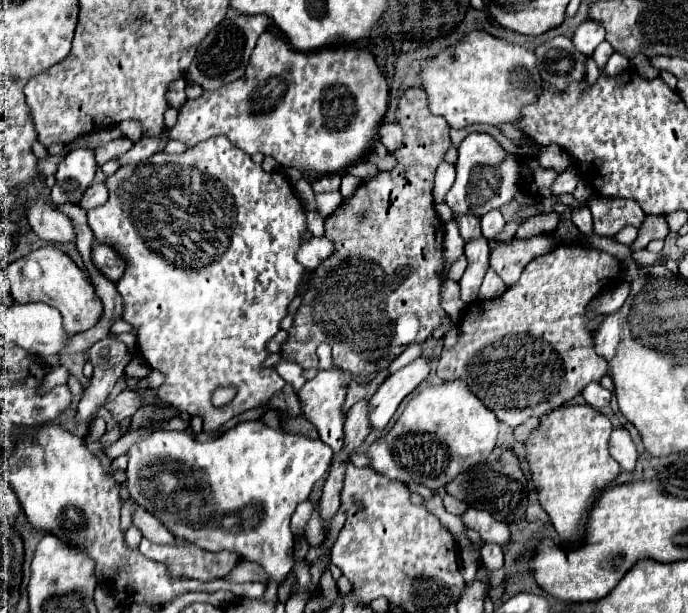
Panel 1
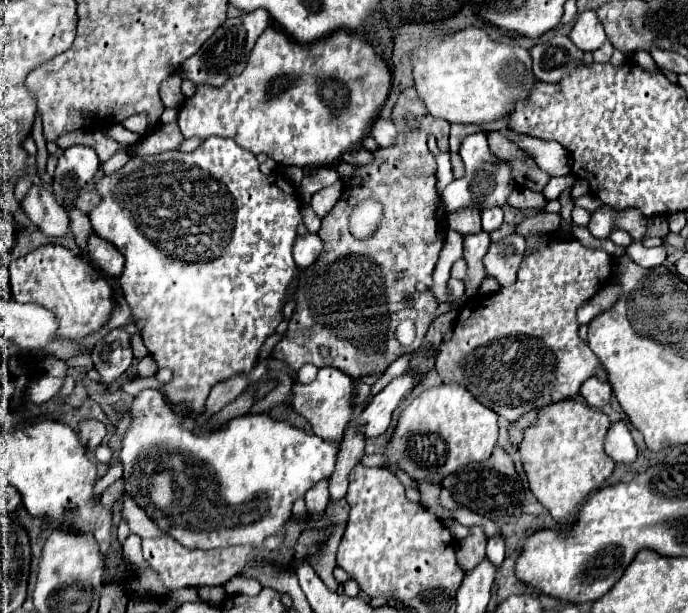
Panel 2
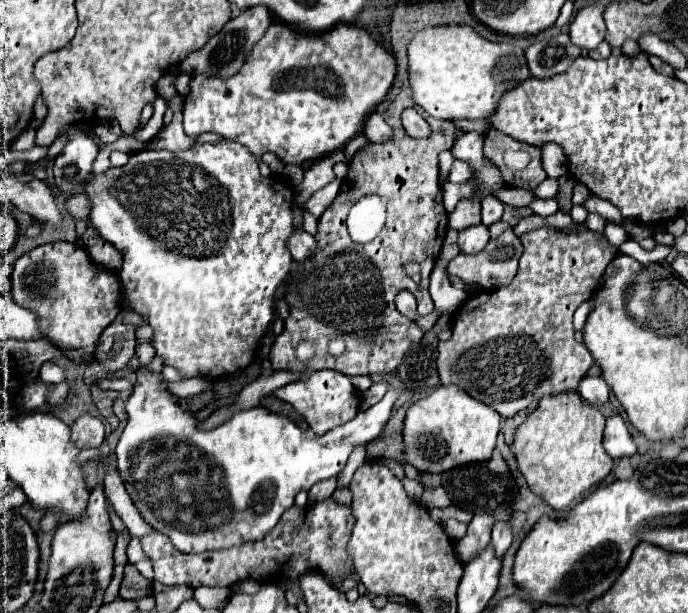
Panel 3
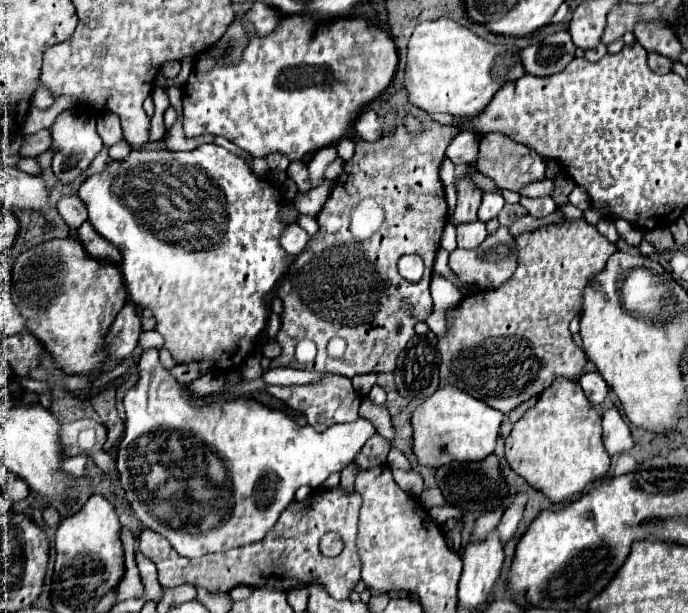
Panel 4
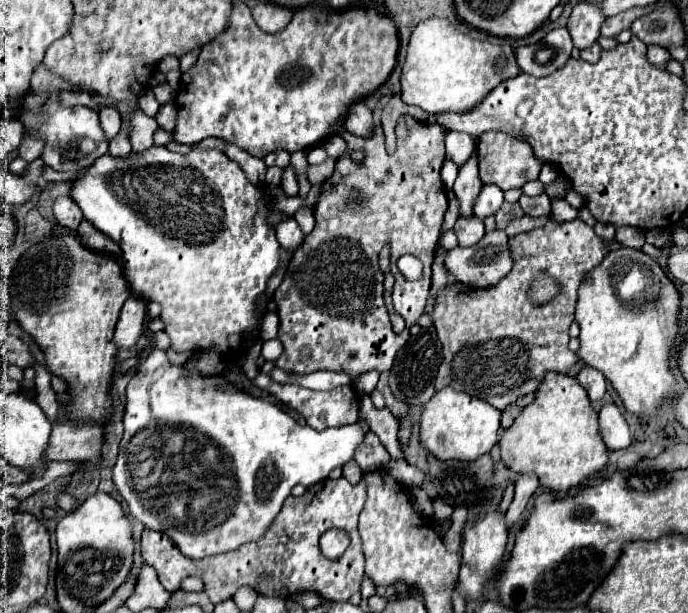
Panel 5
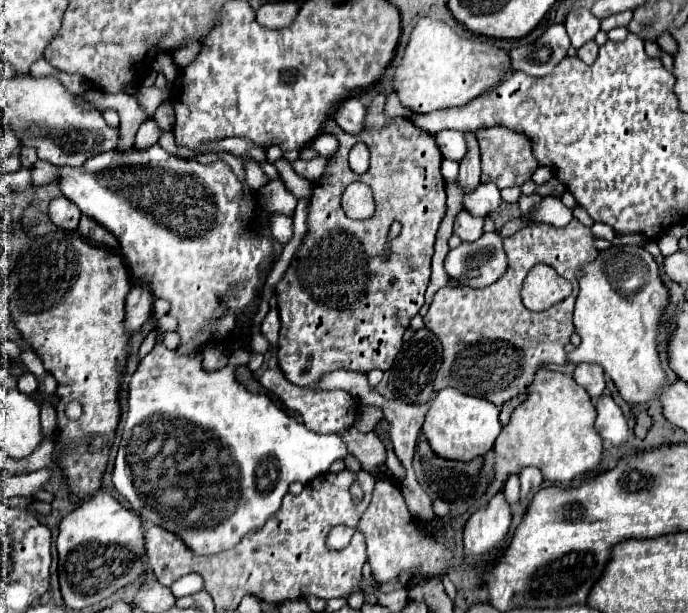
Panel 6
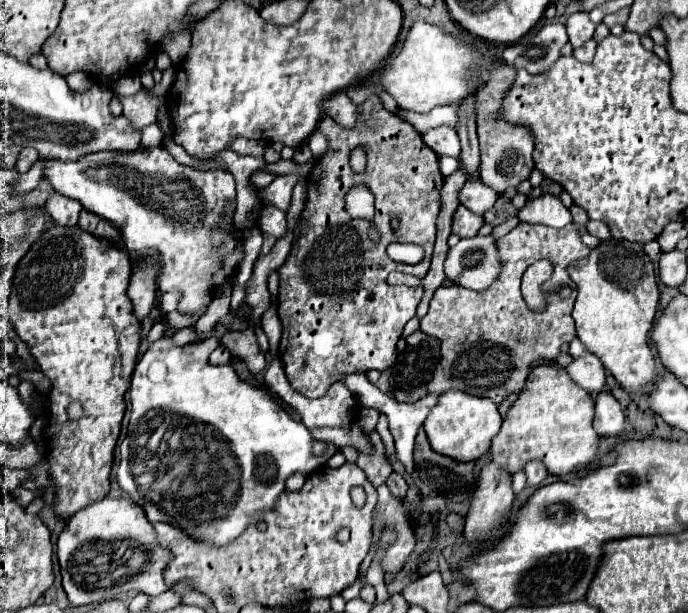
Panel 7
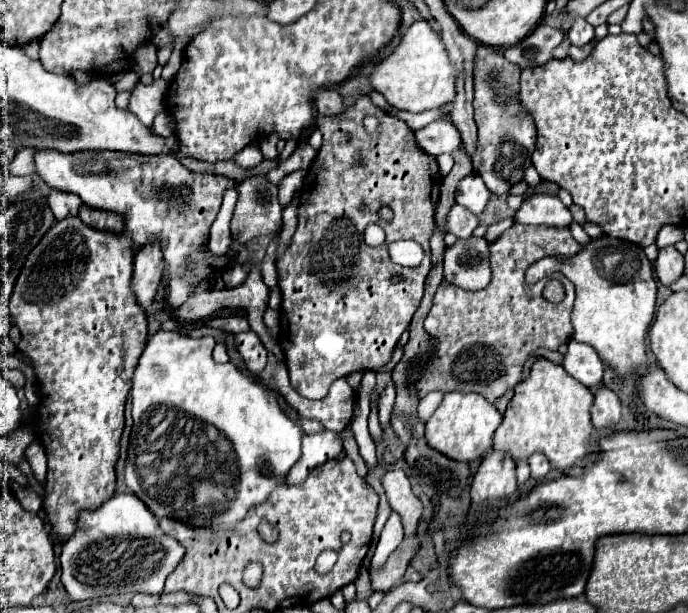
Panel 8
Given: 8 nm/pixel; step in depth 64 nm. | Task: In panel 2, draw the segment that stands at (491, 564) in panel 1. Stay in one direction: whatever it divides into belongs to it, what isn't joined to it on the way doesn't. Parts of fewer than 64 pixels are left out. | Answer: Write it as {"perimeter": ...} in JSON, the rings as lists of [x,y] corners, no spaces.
{"perimeter":[[[500,536],[488,540],[486,558],[488,558],[494,566],[502,566],[502,562],[504,562],[504,540],[502,540]]]}

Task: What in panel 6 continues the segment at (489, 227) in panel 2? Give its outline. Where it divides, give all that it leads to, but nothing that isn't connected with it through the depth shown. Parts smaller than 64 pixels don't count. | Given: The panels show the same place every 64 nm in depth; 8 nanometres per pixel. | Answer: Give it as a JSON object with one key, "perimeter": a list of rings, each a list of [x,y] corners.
{"perimeter":[[[480,184],[474,192],[464,196],[464,208],[474,216],[488,216],[500,206],[500,190],[492,184]]]}

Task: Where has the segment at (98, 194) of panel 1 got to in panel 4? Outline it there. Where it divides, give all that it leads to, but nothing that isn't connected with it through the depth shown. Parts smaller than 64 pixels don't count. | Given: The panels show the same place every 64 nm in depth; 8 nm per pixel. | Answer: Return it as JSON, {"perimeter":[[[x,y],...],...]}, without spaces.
{"perimeter":[[[72,194],[72,196],[62,198],[58,202],[58,212],[66,220],[66,224],[72,226],[72,230],[78,230],[82,226],[82,222],[88,220],[88,210],[86,210],[84,202],[80,202],[80,196],[78,194]]]}

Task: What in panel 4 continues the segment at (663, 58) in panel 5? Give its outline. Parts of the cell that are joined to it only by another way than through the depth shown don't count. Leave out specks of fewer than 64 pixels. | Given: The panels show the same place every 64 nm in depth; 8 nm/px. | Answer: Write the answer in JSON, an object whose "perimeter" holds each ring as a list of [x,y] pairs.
{"perimeter":[[[650,52],[650,54],[648,54],[648,66],[650,66],[654,72],[658,72],[658,74],[666,74],[666,72],[672,70],[672,62],[670,62],[668,58],[656,54],[656,52]]]}

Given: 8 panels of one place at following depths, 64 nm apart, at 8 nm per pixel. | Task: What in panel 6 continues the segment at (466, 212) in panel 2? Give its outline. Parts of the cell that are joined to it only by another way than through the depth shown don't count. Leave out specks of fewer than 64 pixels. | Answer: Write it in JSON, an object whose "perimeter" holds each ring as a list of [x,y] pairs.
{"perimeter":[[[466,134],[466,138],[468,138],[468,154],[460,162],[460,174],[458,174],[458,186],[462,194],[468,194],[468,190],[476,190],[476,186],[480,186],[478,142],[474,134]]]}

